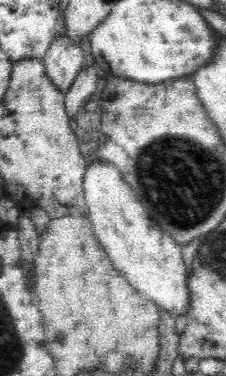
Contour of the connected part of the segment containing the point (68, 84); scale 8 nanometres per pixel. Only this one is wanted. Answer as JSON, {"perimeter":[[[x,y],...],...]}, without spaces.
{"perimeter":[[[60,34],[42,60],[52,87],[64,97],[72,89],[83,62],[83,50],[80,45],[70,42]]]}

